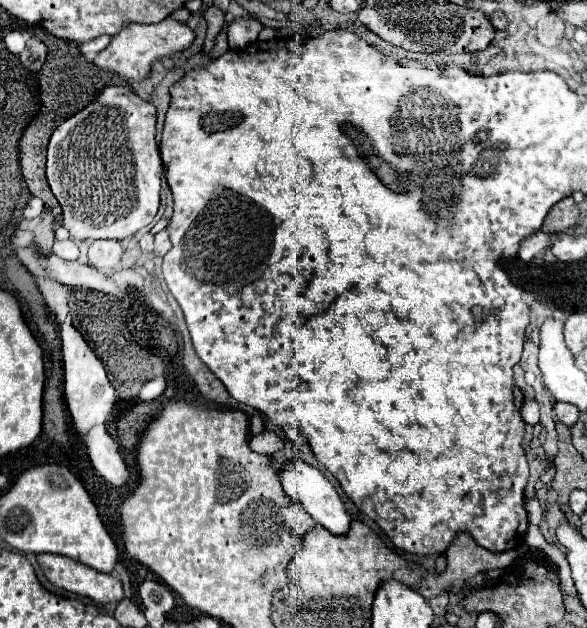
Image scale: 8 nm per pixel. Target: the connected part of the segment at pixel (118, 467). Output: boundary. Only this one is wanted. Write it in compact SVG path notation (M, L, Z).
M103 424L93 426L89 432L83 434L83 442L87 448L87 456L93 468L113 486L123 486L131 482L131 472L127 470L123 456L117 450L115 440L109 436Z

